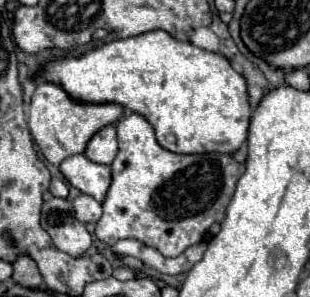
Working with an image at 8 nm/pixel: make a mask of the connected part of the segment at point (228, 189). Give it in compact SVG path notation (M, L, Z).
M128 114L118 120L118 146L120 152L112 162L112 186L104 200L104 214L96 224L96 236L110 244L122 238L136 238L146 246L156 248L168 258L182 254L188 246L202 242L206 230L224 218L226 206L232 200L236 182L244 174L244 164L238 164L228 154L174 154L164 150L156 142L156 134L152 124L142 114Z

